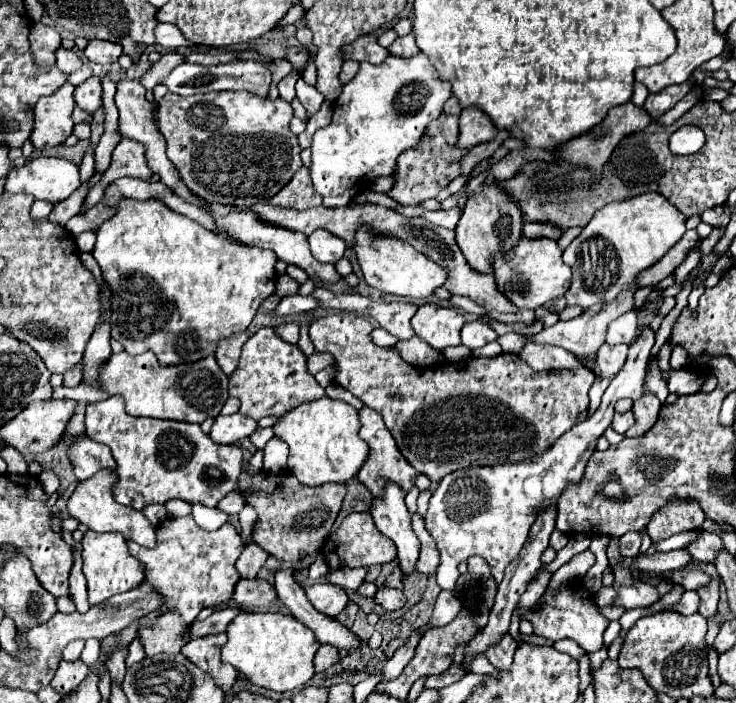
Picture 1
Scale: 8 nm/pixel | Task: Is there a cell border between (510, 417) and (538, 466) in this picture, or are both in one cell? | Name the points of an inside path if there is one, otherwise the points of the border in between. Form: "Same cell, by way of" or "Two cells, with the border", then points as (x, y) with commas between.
Two cells, with the border (493, 466), (501, 463), (520, 463), (531, 457), (540, 456), (545, 449), (551, 448), (551, 445), (565, 433)

